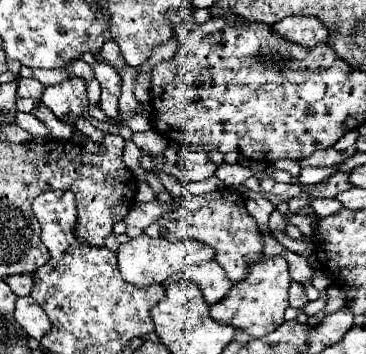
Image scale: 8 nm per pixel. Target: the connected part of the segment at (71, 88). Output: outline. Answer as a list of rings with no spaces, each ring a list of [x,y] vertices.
[[[71,78],[63,84],[45,88],[41,102],[57,116],[63,118],[65,114],[82,116],[96,128],[107,131],[110,134],[119,134],[119,126],[101,122],[90,116],[87,111],[87,86],[83,78]]]

